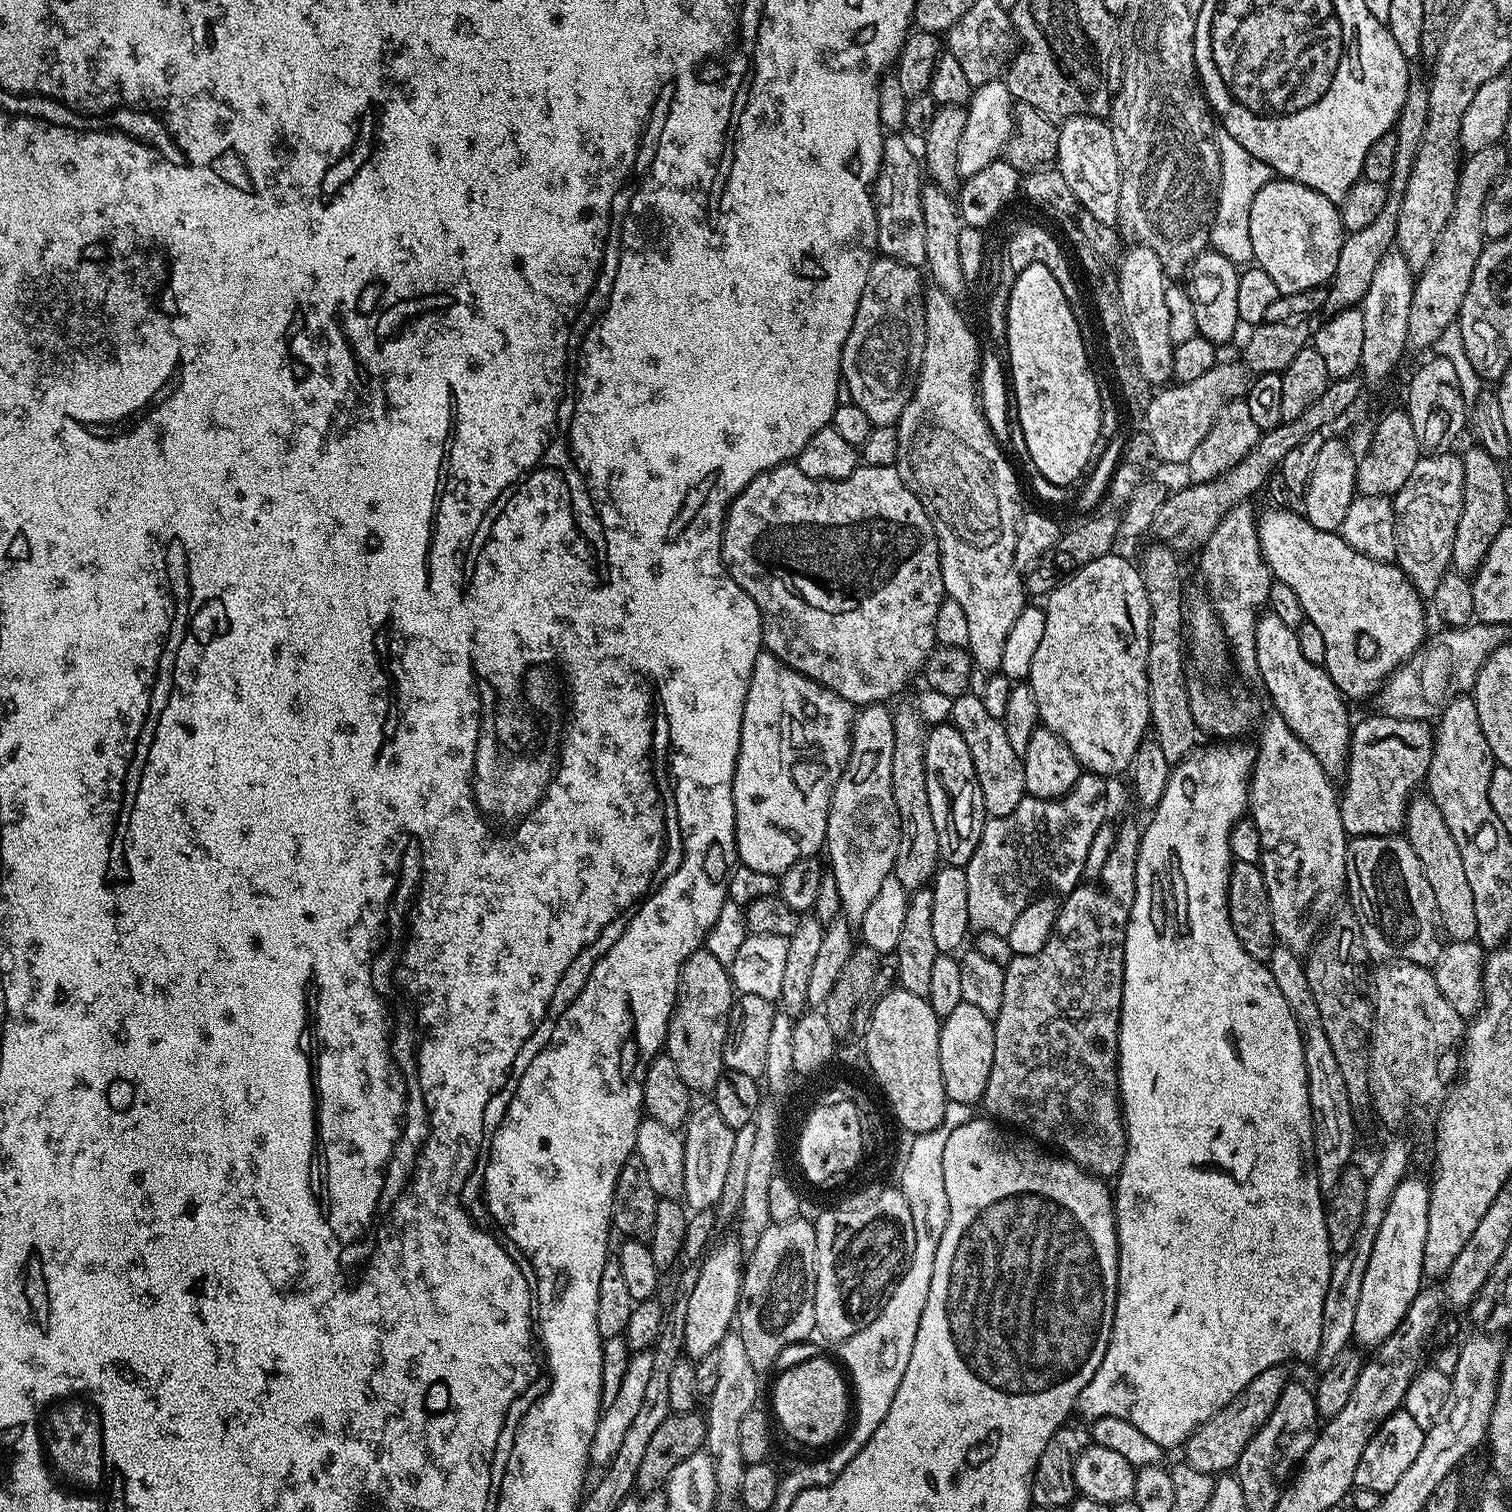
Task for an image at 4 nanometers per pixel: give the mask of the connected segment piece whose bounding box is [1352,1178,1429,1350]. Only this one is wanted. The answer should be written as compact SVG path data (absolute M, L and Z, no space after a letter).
M1405 1178L1394 1190L1394 1196L1386 1208L1378 1238L1370 1253L1369 1265L1362 1281L1358 1310L1352 1339L1361 1349L1374 1350L1406 1318L1410 1302L1420 1293L1424 1274L1424 1247L1426 1246L1426 1222L1428 1221L1429 1185L1420 1180Z

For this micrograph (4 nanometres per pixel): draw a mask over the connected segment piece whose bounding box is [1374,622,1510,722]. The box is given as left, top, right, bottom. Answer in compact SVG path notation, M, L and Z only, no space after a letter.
M1473 622L1462 628L1440 630L1437 636L1425 639L1419 655L1397 668L1377 692L1374 703L1381 715L1403 720L1429 721L1439 717L1445 706L1454 698L1471 693L1484 663L1498 650L1509 643L1509 625L1482 624Z

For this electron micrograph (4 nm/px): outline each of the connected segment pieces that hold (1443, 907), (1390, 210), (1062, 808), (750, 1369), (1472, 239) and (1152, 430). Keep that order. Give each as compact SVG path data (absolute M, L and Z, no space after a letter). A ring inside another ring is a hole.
M1413 795L1404 815L1403 831L1409 846L1422 862L1430 890L1434 890L1434 902L1438 902L1445 933L1452 940L1476 940L1478 921L1474 915L1474 893L1470 891L1466 869L1462 867L1462 854L1458 854L1458 842L1454 842L1454 834L1450 834L1450 826L1446 826L1446 818L1442 818L1442 810L1438 810L1431 796Z
M1411 79L1408 83L1406 101L1403 102L1399 118L1396 120L1395 134L1398 138L1397 155L1394 158L1394 171L1387 184L1386 203L1381 213L1363 230L1349 233L1339 251L1335 273L1327 287L1327 298L1324 303L1325 315L1336 315L1346 308L1363 303L1366 291L1370 288L1374 270L1387 252L1395 245L1399 211L1402 208L1403 195L1409 182L1413 160L1417 157L1418 146L1421 145L1422 133L1429 118L1429 92L1425 81Z
M1085 771L1067 796L1060 796L1056 800L1043 800L1037 796L1025 795L1024 800L1018 802L1014 810L1010 810L1010 814L985 819L982 838L970 862L963 868L966 874L969 922L977 933L989 932L1007 938L1010 926L1014 926L1018 914L1022 914L1022 910L1026 910L1026 906L1034 899L1034 892L1028 884L1036 884L1043 878L1047 864L1048 884L1053 888L1049 889L1053 893L1067 894L1077 888L1083 877L1083 866L1086 864L1094 834L1109 819L1108 784L1105 777Z
M729 1330L726 1338L722 1338L718 1354L718 1383L714 1386L714 1394L707 1397L708 1412L708 1438L706 1451L714 1462L714 1478L716 1479L716 1491L721 1497L739 1497L742 1490L742 1474L745 1470L742 1449L739 1444L740 1427L742 1418L750 1414L750 1410L757 1407L756 1395L760 1392L758 1373L754 1366L750 1366L750 1358L746 1355L746 1346L742 1343L739 1331Z
M1491 144L1486 146L1486 150L1471 153L1461 163L1454 210L1438 238L1432 261L1419 273L1412 290L1408 343L1413 349L1431 349L1441 334L1457 323L1466 290L1470 290L1470 278L1474 278L1474 266L1478 266L1478 258L1486 243L1482 230L1482 210L1492 187L1509 167L1508 152L1500 144Z
M1239 361L1218 362L1194 381L1165 387L1157 391L1148 403L1144 428L1163 463L1187 463L1193 450L1210 432L1220 410L1232 400L1241 399L1250 383L1250 374ZM1160 392L1160 393L1158 393Z

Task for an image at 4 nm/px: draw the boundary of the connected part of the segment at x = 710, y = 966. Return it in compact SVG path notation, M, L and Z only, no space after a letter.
M700 947L694 954L690 954L690 958L686 958L678 978L676 1005L668 1023L666 1054L670 1058L674 1058L674 1066L678 1069L678 1075L682 1077L682 1082L686 1082L686 1086L693 1093L711 1093L718 1078L726 1070L724 1067L724 1043L728 1037L728 1019L732 1013L733 999L734 989L729 969L722 962L718 962L718 958L714 958L714 954L710 954L707 947Z

